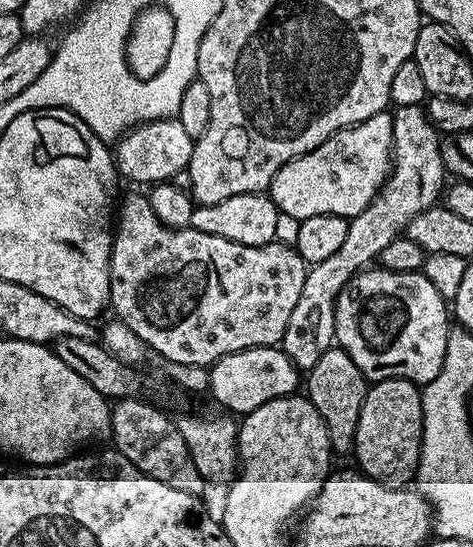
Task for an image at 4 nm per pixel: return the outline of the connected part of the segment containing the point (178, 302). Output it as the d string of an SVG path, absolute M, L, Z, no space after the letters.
M148 195L129 196L120 201L119 211L115 216L115 231L111 258L109 259L109 304L120 323L141 339L146 349L158 352L160 359L171 362L187 363L191 366L211 366L221 356L235 354L239 350L248 348L272 348L280 345L283 330L287 330L287 322L291 318L291 310L295 310L295 302L299 302L299 293L303 291L303 282L307 265L305 259L297 252L296 247L289 248L282 242L264 244L263 246L243 246L239 242L231 242L227 238L215 238L215 234L203 234L203 230L194 228L169 228L159 218L155 218L155 210L151 210Z

